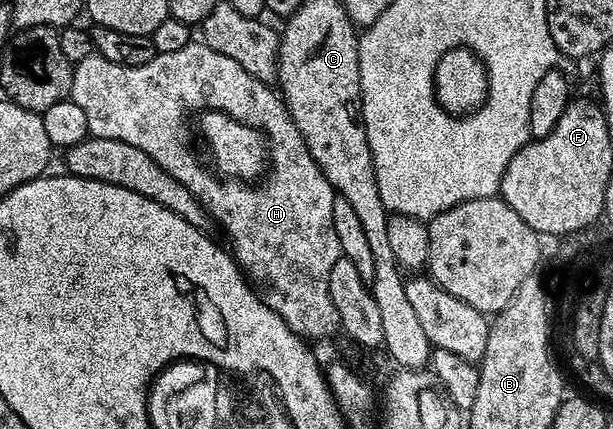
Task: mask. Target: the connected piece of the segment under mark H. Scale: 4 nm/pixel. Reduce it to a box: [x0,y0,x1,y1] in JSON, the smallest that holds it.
[70,43,342,339]

